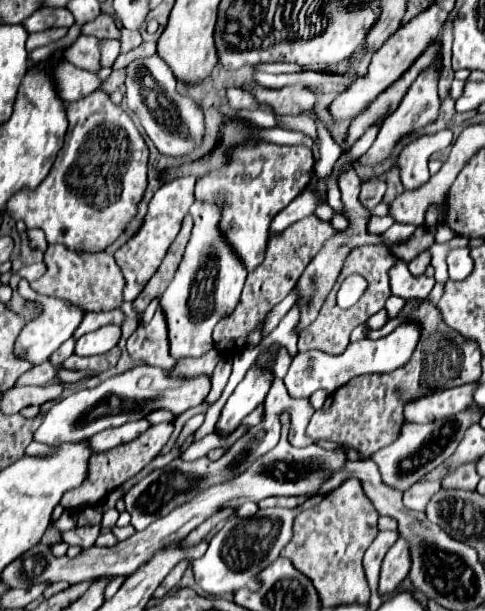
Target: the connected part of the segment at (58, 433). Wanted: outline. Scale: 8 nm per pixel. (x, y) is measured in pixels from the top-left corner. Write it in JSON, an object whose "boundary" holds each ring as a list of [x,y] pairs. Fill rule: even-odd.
{"boundary":[[[141,364],[141,366],[135,366],[123,374],[117,374],[113,378],[101,382],[95,388],[75,392],[75,394],[67,396],[65,400],[57,402],[45,414],[45,420],[37,428],[33,438],[37,442],[57,448],[67,442],[89,440],[89,436],[95,436],[101,430],[117,428],[117,426],[123,426],[125,422],[131,422],[131,420],[141,420],[151,410],[157,410],[157,408],[171,410],[175,416],[179,416],[185,410],[199,406],[207,398],[209,388],[211,388],[209,376],[197,376],[191,380],[187,380],[187,378],[173,380],[173,378],[169,378],[167,370]]]}

